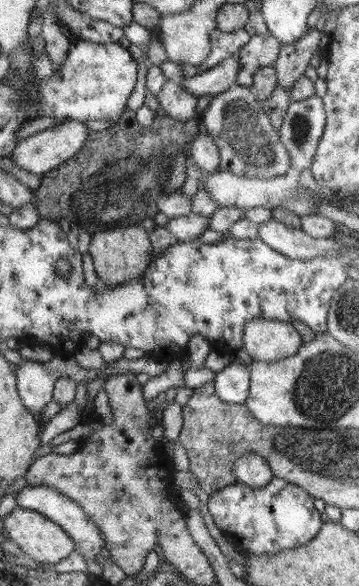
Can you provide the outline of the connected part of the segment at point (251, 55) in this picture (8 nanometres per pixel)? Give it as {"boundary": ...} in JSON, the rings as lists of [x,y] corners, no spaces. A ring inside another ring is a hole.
{"boundary":[[[255,34],[250,37],[250,41],[242,46],[237,56],[239,62],[239,72],[236,82],[243,87],[252,87],[253,72],[257,68],[269,66],[277,60],[281,44],[273,34],[263,36]]]}

